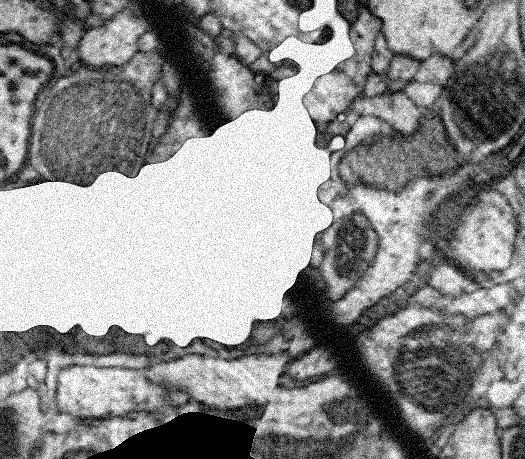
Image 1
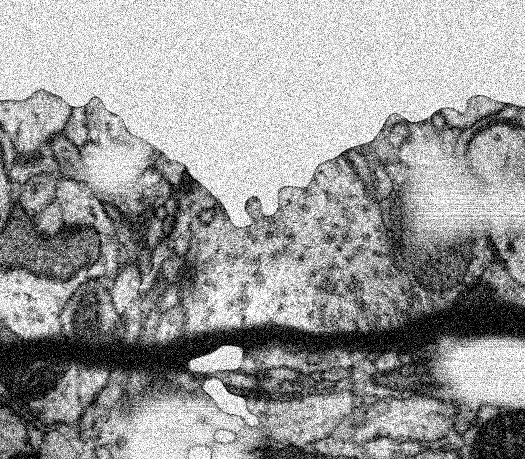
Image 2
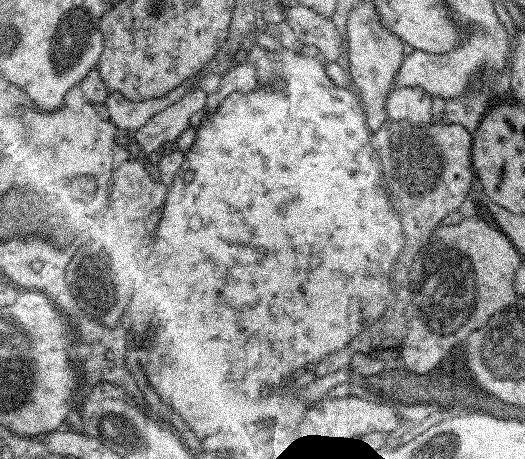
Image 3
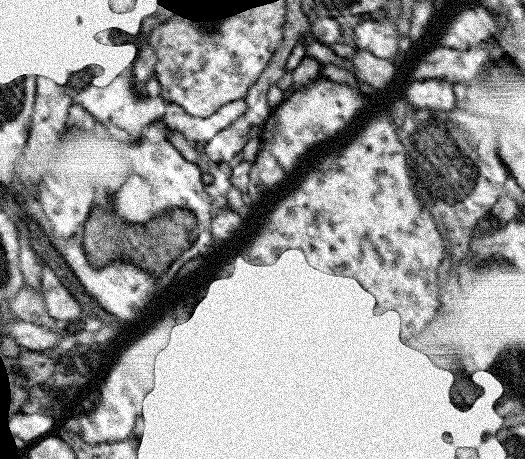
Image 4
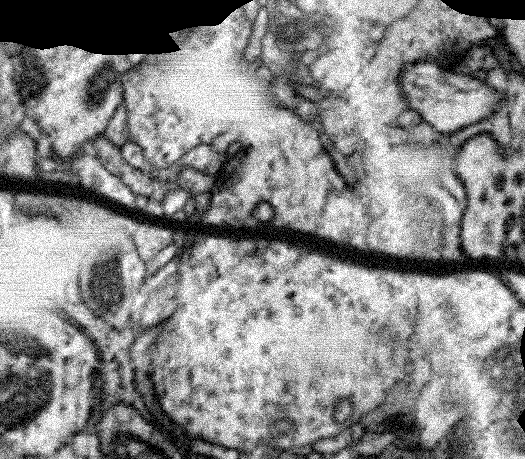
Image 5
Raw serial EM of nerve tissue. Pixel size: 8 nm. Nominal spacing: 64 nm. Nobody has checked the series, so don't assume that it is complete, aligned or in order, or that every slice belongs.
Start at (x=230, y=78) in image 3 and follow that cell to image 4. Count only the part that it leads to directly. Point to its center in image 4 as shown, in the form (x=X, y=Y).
(x=310, y=70)

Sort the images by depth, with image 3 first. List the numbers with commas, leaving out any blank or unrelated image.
3, 4, 5, 2, 1

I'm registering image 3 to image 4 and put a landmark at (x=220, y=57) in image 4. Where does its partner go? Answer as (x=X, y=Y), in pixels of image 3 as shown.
(x=162, y=47)

